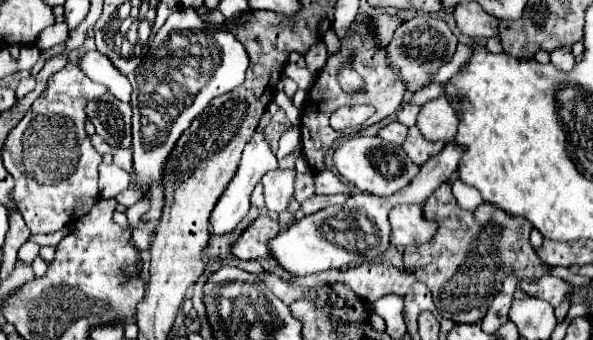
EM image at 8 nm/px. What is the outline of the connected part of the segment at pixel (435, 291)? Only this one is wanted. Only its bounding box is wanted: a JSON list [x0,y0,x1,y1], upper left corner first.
[403,181,553,323]

